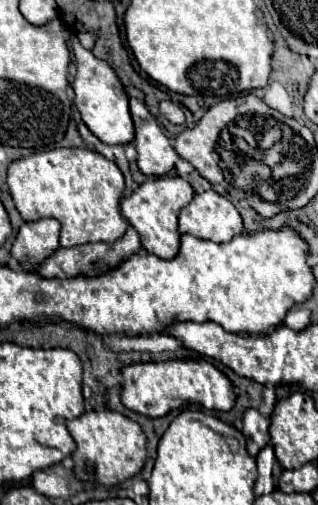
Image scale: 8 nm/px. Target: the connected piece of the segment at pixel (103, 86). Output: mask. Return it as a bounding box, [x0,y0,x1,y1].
[70,35,134,145]

